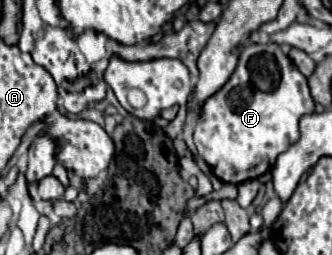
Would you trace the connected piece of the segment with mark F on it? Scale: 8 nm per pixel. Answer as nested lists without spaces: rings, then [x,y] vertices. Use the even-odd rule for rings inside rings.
[[[247,43],[241,49],[233,77],[197,111],[193,133],[197,153],[221,181],[237,185],[237,203],[249,207],[259,191],[257,177],[267,173],[277,155],[299,139],[299,119],[313,111],[315,103],[307,77],[299,73],[279,45]]]

